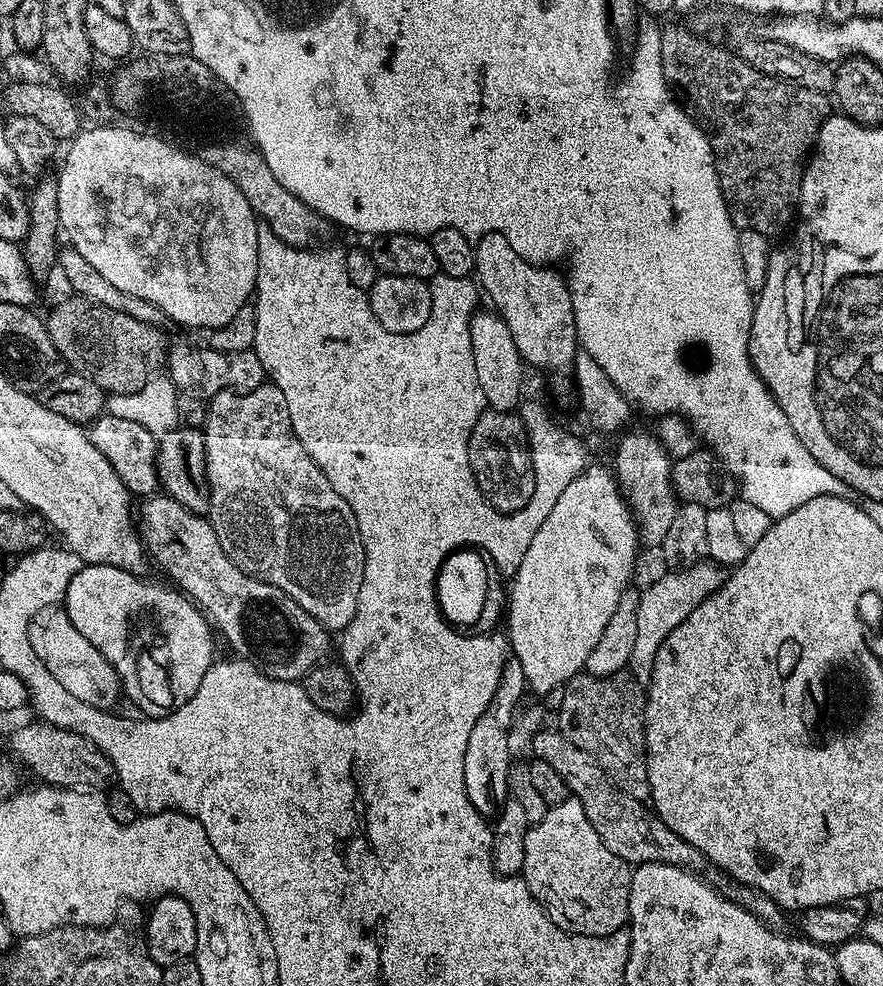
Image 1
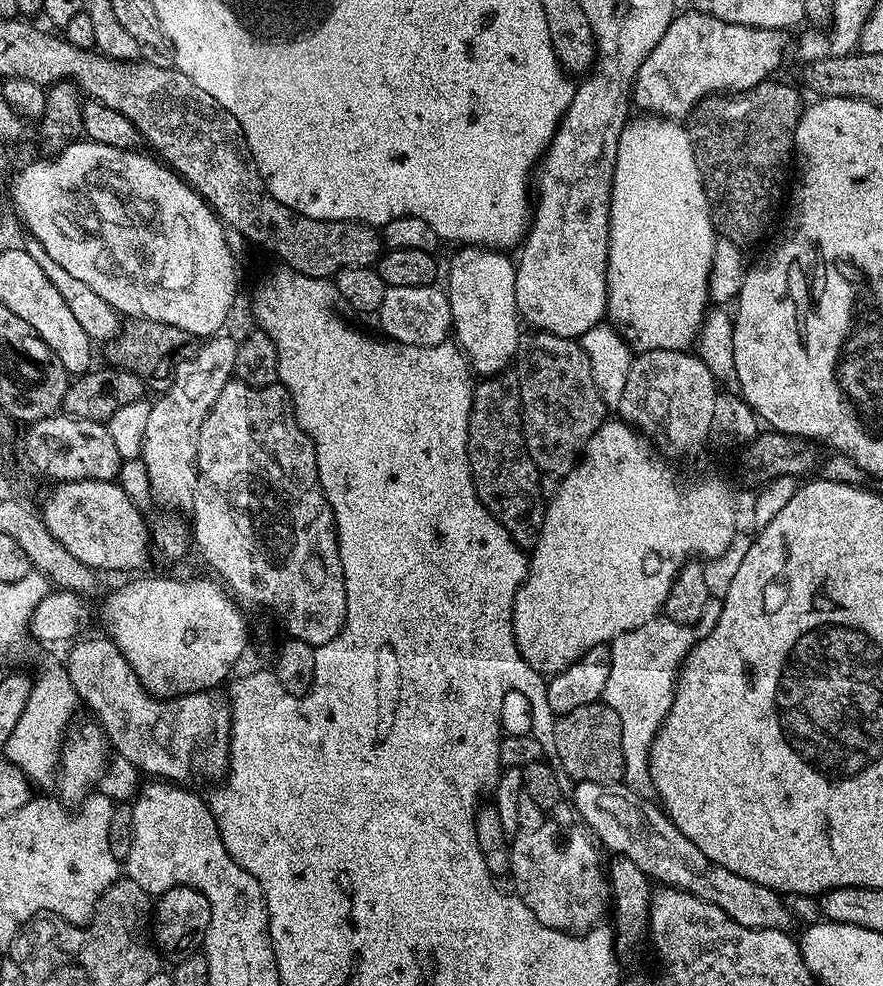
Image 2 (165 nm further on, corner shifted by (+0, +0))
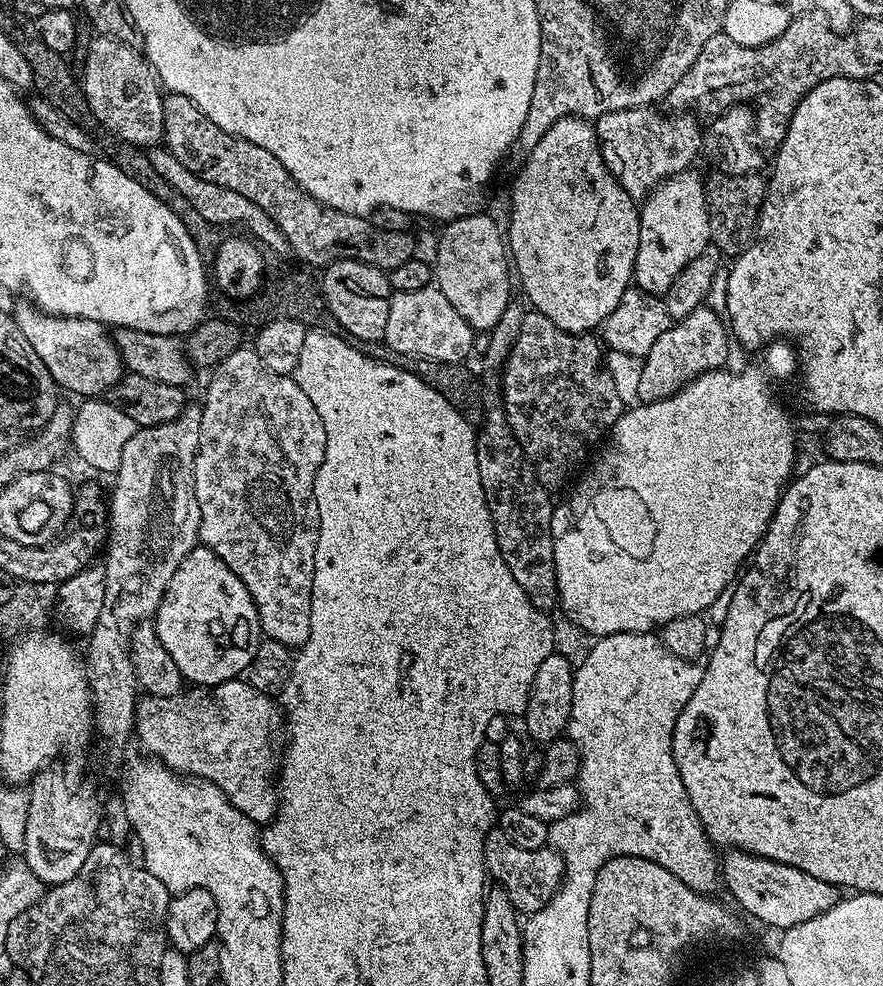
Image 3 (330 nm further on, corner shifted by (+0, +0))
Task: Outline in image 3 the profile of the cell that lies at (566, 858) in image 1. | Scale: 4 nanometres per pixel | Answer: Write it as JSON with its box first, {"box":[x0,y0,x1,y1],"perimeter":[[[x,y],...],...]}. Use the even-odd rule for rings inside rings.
{"box":[484,830,564,914],"perimeter":[[[499,830],[489,831],[484,837],[484,867],[490,873],[497,885],[506,890],[506,894],[510,894],[512,905],[517,912],[521,914],[531,914],[543,910],[553,896],[560,891],[560,882],[564,879],[563,858],[559,853],[552,851],[548,846],[539,848],[531,852],[530,850],[522,850],[518,846],[514,846],[514,842],[510,842],[504,837]]]}

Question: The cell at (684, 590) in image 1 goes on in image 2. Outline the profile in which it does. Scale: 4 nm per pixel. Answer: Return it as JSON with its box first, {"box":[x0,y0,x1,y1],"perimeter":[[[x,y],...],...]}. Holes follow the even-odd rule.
{"box":[602,599,723,794],"perimeter":[[[708,599],[706,610],[702,610],[694,624],[679,624],[669,616],[657,614],[642,626],[611,641],[610,676],[606,678],[602,700],[622,722],[622,754],[628,752],[628,748],[640,748],[640,764],[636,764],[636,752],[632,752],[632,764],[624,764],[622,777],[623,783],[635,792],[644,794],[652,787],[650,774],[644,776],[644,756],[650,758],[650,746],[672,705],[680,665],[688,657],[688,651],[714,630],[723,605],[723,599]]]}

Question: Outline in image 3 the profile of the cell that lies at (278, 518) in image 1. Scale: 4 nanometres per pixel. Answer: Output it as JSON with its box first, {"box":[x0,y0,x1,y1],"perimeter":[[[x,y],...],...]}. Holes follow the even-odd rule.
{"box":[194,346,326,649],"perimeter":[[[242,346],[230,358],[226,358],[221,364],[217,364],[211,373],[212,381],[208,384],[208,393],[202,399],[202,422],[198,434],[198,450],[194,462],[194,490],[198,498],[198,510],[200,511],[200,535],[199,543],[209,548],[250,590],[250,598],[258,610],[261,633],[269,640],[282,642],[288,648],[299,649],[310,638],[310,594],[312,593],[312,567],[314,566],[314,554],[318,542],[318,530],[320,519],[318,518],[318,502],[314,498],[314,478],[318,466],[324,461],[326,454],[326,426],[322,426],[322,418],[318,418],[318,410],[310,398],[306,398],[306,390],[298,386],[298,382],[292,376],[279,376],[268,372],[262,366],[258,354],[251,347]]]}

